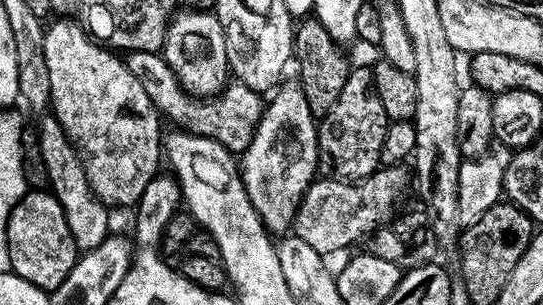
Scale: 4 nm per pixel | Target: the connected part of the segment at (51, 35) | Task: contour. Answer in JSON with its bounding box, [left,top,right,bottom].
[43,20,163,207]

